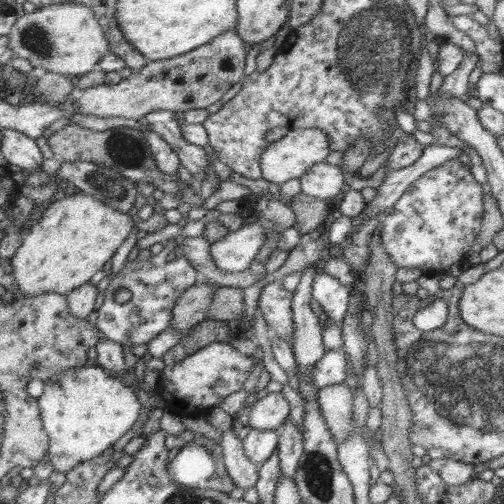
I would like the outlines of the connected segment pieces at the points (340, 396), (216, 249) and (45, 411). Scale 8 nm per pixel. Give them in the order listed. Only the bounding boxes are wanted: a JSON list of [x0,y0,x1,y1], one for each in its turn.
[[316,383,355,442],[210,219,271,275],[37,365,142,472]]

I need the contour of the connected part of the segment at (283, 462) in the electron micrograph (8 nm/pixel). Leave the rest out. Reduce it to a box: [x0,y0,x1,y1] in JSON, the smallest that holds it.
[276,419,303,480]

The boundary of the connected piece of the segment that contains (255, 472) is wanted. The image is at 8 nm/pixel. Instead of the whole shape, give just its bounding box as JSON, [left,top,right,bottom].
[219,428,259,490]

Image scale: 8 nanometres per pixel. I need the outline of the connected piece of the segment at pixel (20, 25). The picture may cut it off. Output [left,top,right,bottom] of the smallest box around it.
[8,3,109,78]

